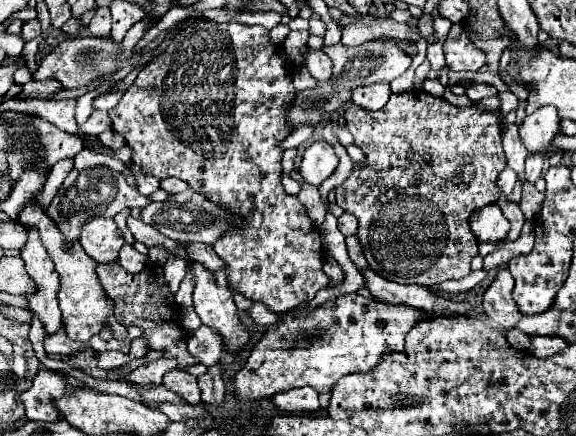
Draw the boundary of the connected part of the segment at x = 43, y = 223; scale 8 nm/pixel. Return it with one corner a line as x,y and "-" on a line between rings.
29,205
27,209
23,209
19,213
19,221
23,225
29,225
29,227
35,227
41,235
41,241
43,241
43,247
47,249
47,253
51,255
53,263
55,263
55,269
59,273
59,279
61,279
61,287
59,287
59,307
61,307
61,313
63,313
63,327
65,327
65,333
69,335
69,339
73,341
79,341
83,343
83,349
79,351
73,351
69,355
69,359
75,363
77,369
81,369
83,373
95,377
95,379
105,379
105,377
119,377
123,381
129,379
129,373
131,371
123,371
121,367
115,367
115,369
101,369
97,365
99,361
99,353
91,347
91,337
93,335
99,335
101,329
109,329
113,339
117,341
125,341
127,339
127,327
123,327
115,317
113,317
113,303
111,299
103,293
103,287
99,285
99,279
97,279
97,273
95,273
95,267
97,263
83,251
81,243
79,241
73,241
69,247
67,247
67,241
63,237
63,233
59,231
57,223
51,219
46,213
45,208
39,205

